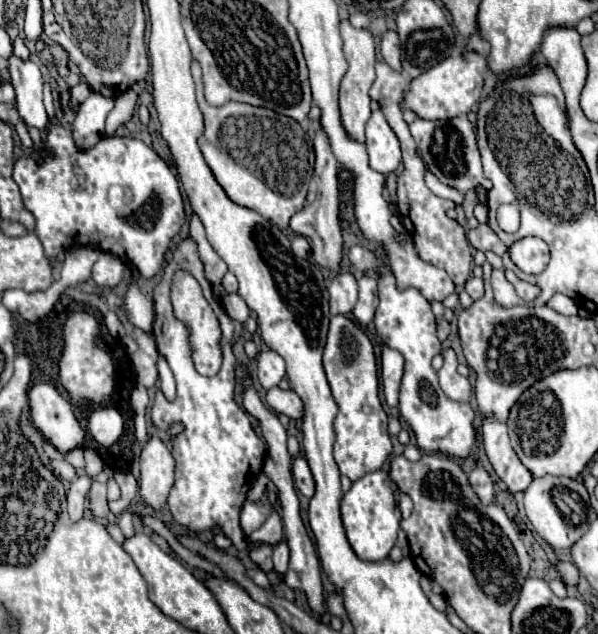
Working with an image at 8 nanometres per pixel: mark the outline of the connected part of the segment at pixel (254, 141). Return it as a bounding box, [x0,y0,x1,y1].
[193,61,315,231]

